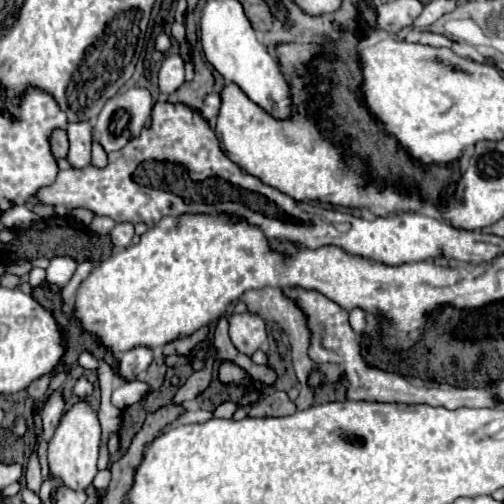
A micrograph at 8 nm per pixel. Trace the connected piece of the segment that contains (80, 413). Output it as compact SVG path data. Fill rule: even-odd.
M86 402L74 404L60 420L54 438L48 444L48 466L50 476L70 490L86 490L98 472L98 444L100 444L100 422Z

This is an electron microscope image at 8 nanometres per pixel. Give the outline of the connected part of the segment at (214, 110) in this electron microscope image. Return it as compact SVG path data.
M212 92L212 94L208 94L208 96L206 96L204 106L202 106L202 110L200 110L200 112L204 114L204 118L206 118L206 120L212 120L212 118L218 114L220 104L222 104L222 100L220 100L220 92Z

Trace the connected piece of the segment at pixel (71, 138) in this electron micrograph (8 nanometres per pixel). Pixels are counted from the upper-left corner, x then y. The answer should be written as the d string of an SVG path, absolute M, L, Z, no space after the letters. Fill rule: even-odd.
M88 122L68 124L68 164L72 168L86 168L92 162L92 126Z

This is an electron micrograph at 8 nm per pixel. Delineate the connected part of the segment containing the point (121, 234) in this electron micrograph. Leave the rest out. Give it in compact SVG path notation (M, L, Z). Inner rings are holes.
M116 224L116 228L110 232L110 238L112 238L112 244L116 248L126 248L132 244L132 238L134 238L134 226L132 224Z

